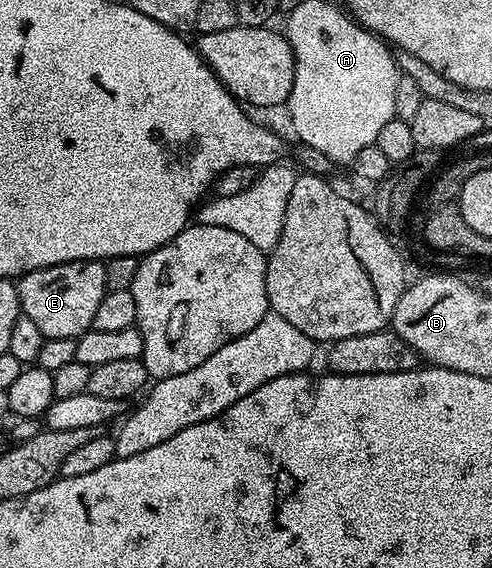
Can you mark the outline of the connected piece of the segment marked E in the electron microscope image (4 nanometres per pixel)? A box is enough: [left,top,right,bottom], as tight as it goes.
[16,258,107,338]

